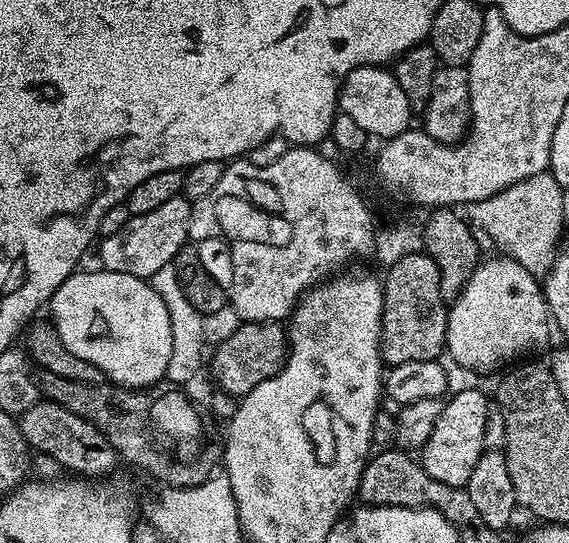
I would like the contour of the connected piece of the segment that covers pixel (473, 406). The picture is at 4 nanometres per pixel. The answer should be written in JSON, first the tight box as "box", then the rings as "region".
{"box":[420,388,492,488],"region":[[[466,388],[452,396],[443,403],[440,418],[436,418],[436,426],[432,426],[432,434],[428,434],[428,442],[420,450],[420,463],[424,471],[436,478],[436,482],[465,488],[484,451],[485,422],[492,404],[478,388]]]}

